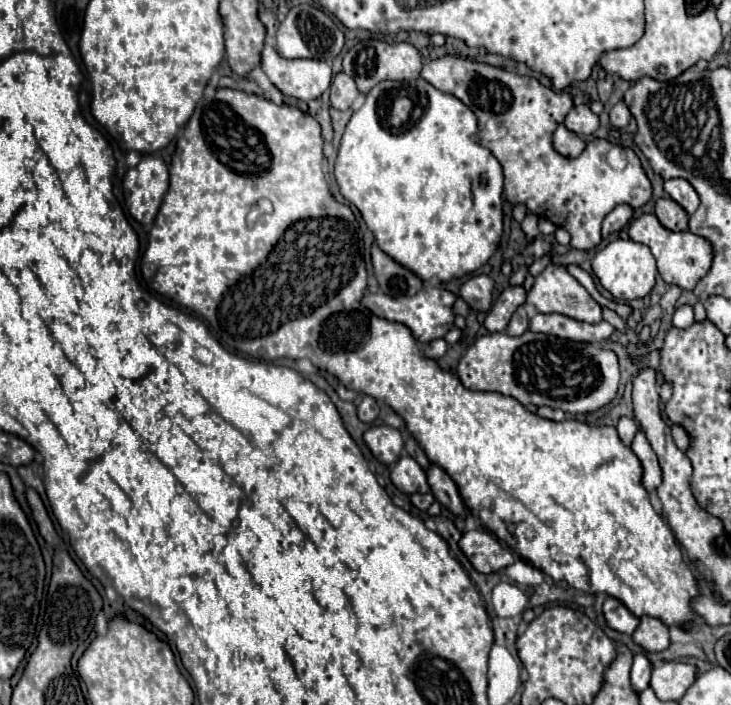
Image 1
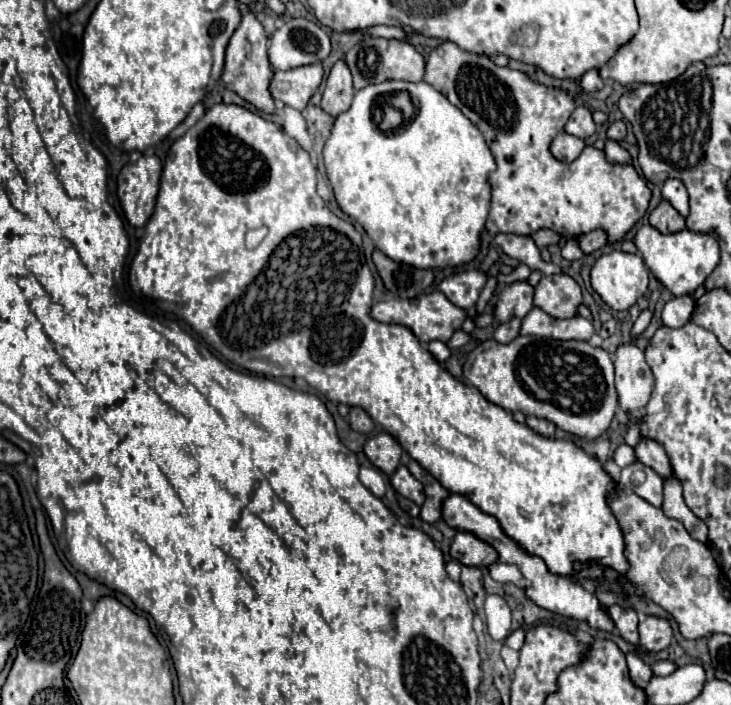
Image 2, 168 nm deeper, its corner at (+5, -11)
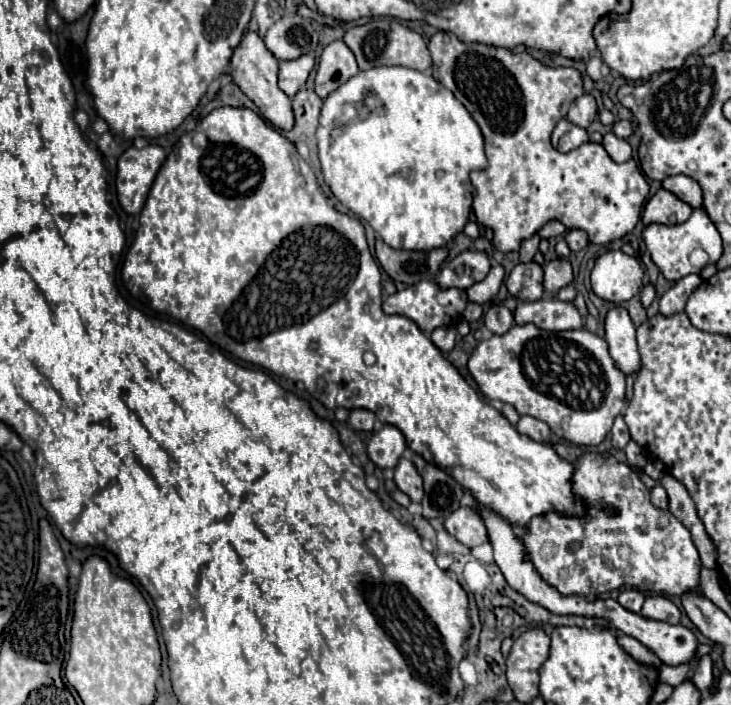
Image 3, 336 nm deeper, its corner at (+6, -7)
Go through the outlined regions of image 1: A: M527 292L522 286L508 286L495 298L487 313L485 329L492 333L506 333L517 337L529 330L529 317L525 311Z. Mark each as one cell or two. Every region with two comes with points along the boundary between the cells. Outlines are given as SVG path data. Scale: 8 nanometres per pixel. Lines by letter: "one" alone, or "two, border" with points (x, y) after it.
A: two, border (523, 306), (521, 305), (510, 316), (506, 332)

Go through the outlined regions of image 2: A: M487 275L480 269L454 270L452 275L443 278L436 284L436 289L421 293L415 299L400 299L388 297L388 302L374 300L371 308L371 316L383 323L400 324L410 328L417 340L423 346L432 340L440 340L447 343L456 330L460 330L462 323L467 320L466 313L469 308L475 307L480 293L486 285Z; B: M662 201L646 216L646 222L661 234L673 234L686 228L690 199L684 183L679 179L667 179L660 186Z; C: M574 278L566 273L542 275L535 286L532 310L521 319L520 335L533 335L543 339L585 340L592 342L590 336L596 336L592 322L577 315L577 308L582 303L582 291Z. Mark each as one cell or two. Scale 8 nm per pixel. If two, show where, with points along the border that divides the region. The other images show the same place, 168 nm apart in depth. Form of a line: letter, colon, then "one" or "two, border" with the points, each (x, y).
A: two, border (436, 290), (441, 291), (458, 307), (466, 310)
B: two, border (662, 199), (666, 199), (685, 216)
C: two, border (534, 306), (541, 307), (554, 317), (564, 318), (576, 315)

